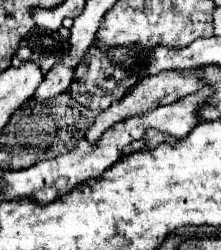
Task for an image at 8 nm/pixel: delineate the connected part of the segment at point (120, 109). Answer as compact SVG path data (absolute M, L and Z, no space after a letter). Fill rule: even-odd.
M161 71L161 73L155 75L155 77L147 77L147 79L143 79L139 85L135 85L135 87L129 91L127 97L123 97L121 101L115 101L109 109L101 111L101 113L97 115L95 123L87 129L85 139L91 141L91 145L97 145L97 141L101 139L101 135L103 135L107 129L111 129L115 123L125 121L125 119L129 119L129 117L145 115L147 111L153 111L153 109L157 109L159 105L175 103L175 101L179 101L179 99L185 97L185 95L197 93L201 87L203 87L203 81L197 79L197 77L193 77L191 71L189 71L189 73L187 73L187 71L185 71L185 73L179 73L179 71Z

